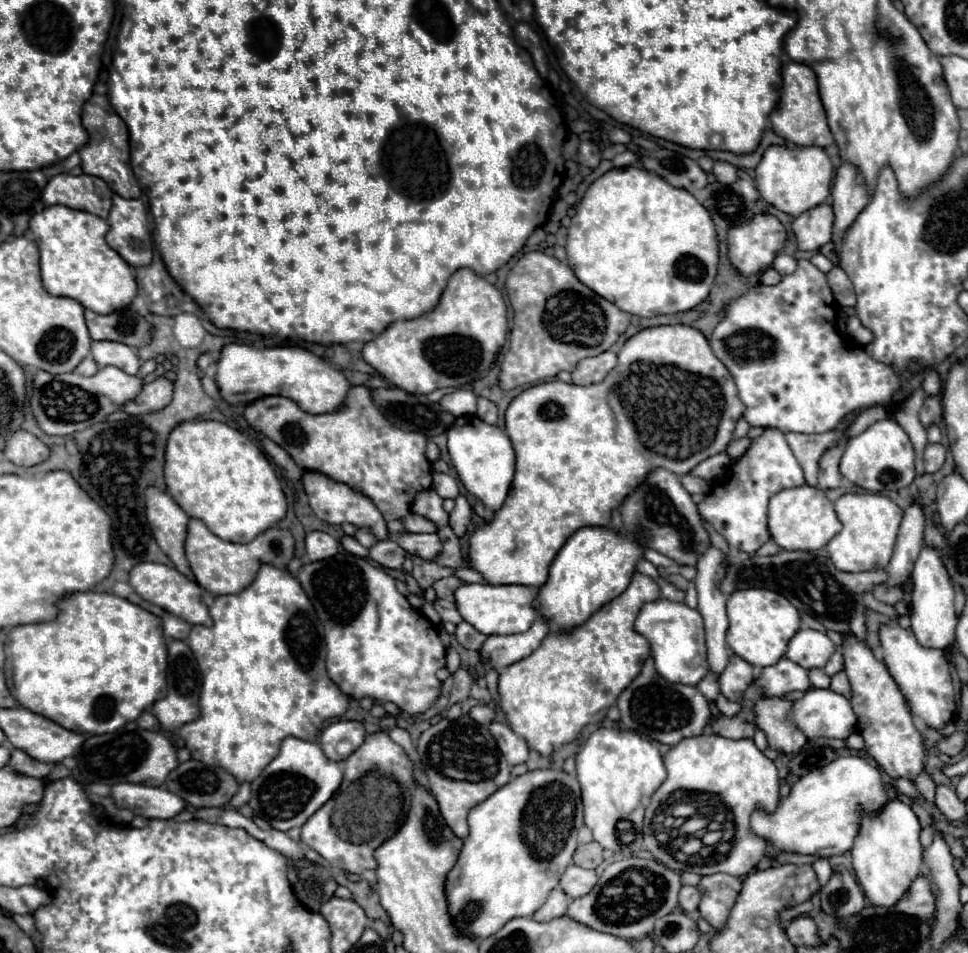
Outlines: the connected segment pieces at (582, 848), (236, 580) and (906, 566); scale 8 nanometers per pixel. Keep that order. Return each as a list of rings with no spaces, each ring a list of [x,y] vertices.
[[[597,842],[579,844],[573,854],[573,864],[581,868],[597,868],[603,862],[603,848]]]
[[[191,520],[187,530],[187,542],[185,542],[185,554],[191,564],[191,570],[197,578],[197,584],[211,594],[233,594],[247,588],[255,574],[261,568],[261,562],[269,562],[275,568],[285,568],[293,558],[293,536],[291,532],[275,526],[259,534],[249,544],[233,544],[217,538],[209,532],[209,528],[201,520]]]
[[[917,498],[913,504],[907,506],[907,510],[903,514],[903,522],[899,526],[895,552],[887,566],[887,572],[889,572],[887,584],[889,586],[901,586],[909,578],[913,564],[923,548],[923,530],[925,530],[923,502],[921,502],[921,498]]]

